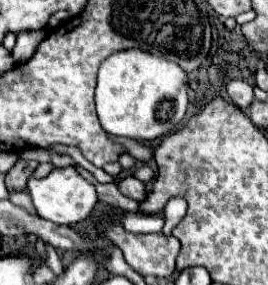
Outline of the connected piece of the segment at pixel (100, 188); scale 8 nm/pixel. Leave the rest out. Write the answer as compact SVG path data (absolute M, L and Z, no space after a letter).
M78 167L78 173L82 177L86 177L94 185L99 201L106 203L112 209L116 209L116 211L138 211L138 203L128 199L128 197L124 197L115 182L108 184L99 183L88 171L84 171L82 167Z

